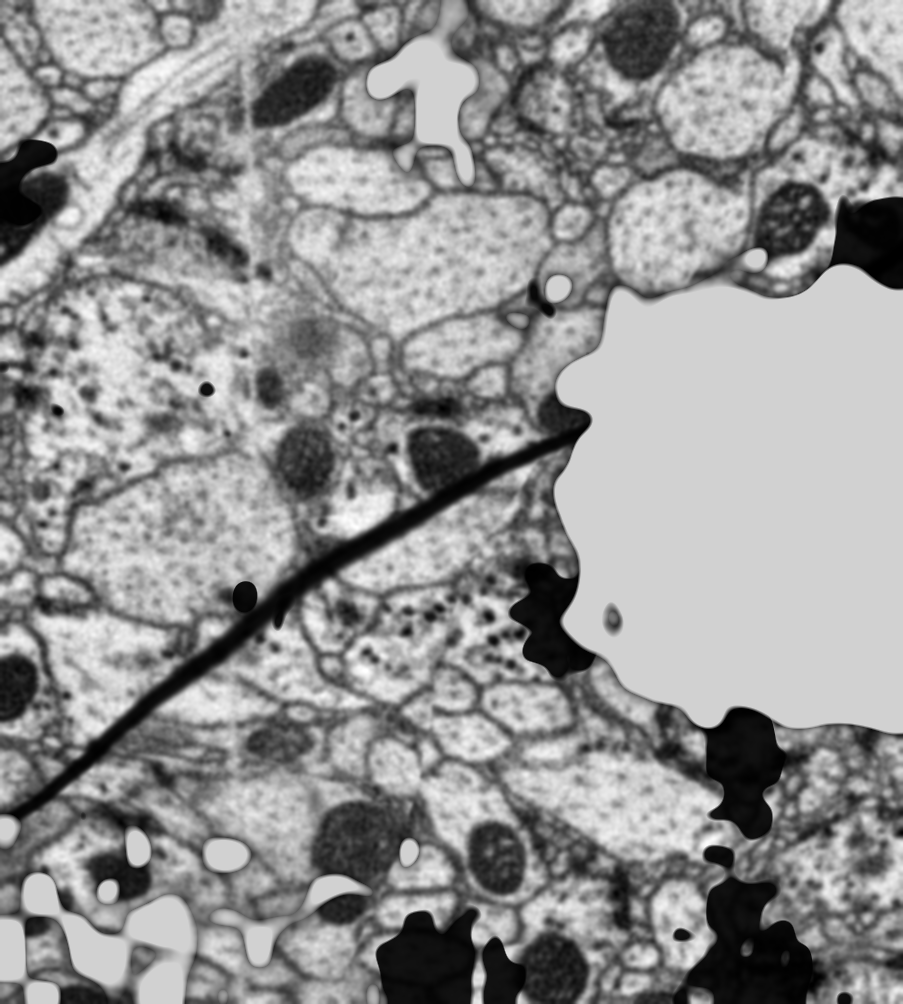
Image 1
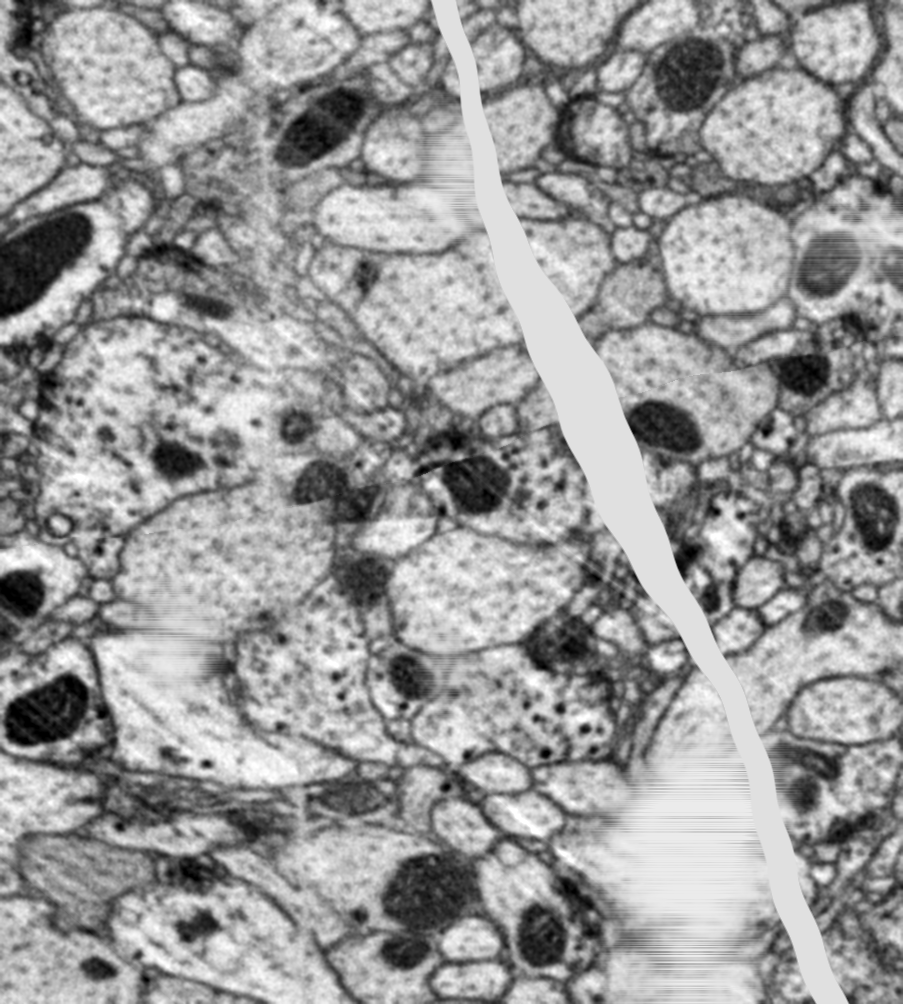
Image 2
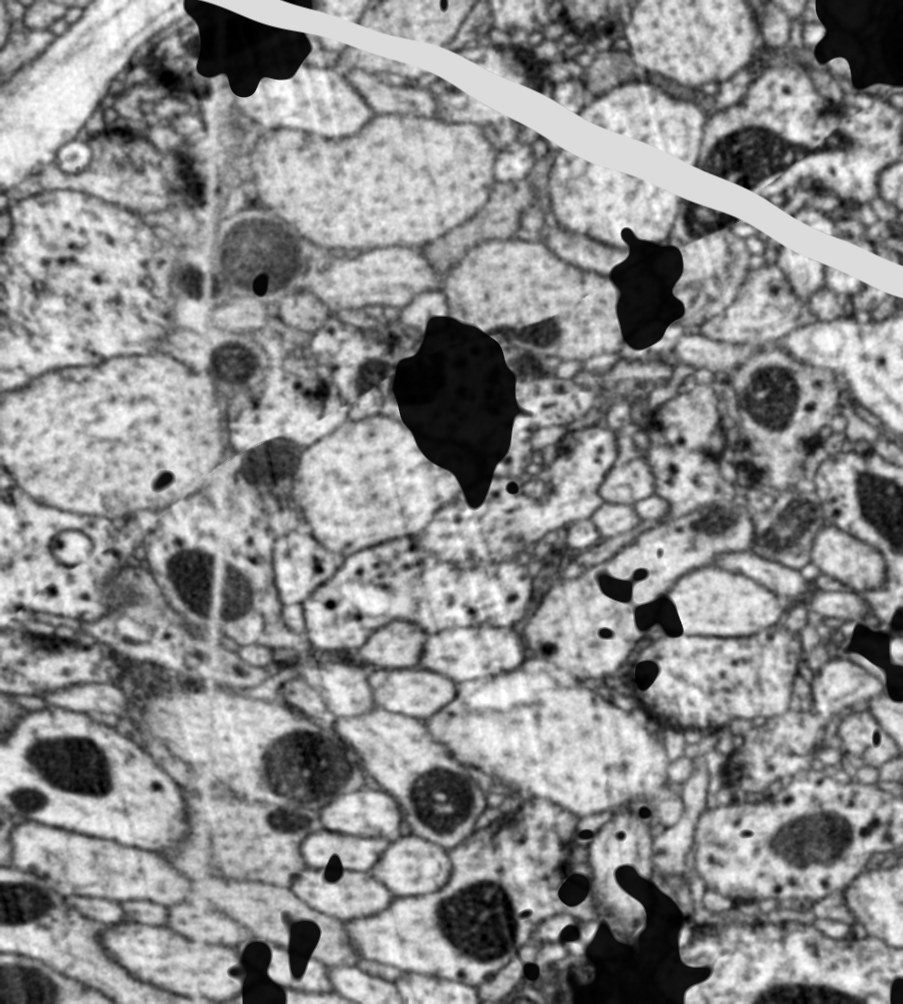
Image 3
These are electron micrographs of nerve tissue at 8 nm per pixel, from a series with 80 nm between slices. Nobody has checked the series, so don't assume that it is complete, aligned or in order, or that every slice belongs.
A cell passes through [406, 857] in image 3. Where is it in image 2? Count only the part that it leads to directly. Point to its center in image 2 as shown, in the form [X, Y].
[533, 997]

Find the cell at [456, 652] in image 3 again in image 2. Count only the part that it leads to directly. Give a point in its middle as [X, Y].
[594, 788]

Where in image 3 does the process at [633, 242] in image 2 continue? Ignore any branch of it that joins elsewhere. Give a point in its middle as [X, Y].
[513, 164]

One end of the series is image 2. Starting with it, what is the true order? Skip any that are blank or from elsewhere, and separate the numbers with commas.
2, 1, 3

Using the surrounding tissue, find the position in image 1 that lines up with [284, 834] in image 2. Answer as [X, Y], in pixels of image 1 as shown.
[218, 783]

